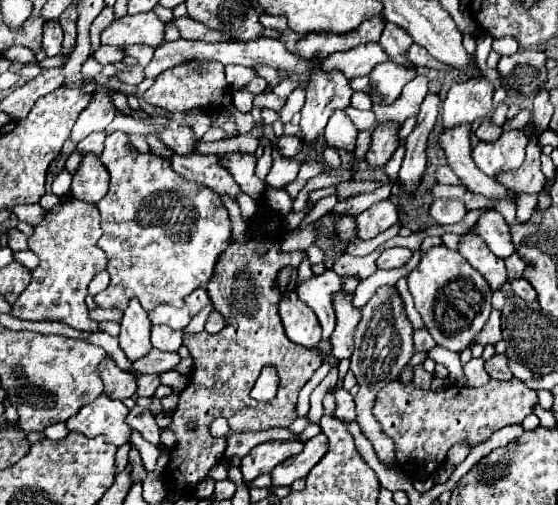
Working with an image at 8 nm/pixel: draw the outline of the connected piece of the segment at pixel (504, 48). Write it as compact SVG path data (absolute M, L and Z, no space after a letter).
M501 38L501 40L493 40L493 50L499 56L513 56L519 50L519 46L515 38Z

